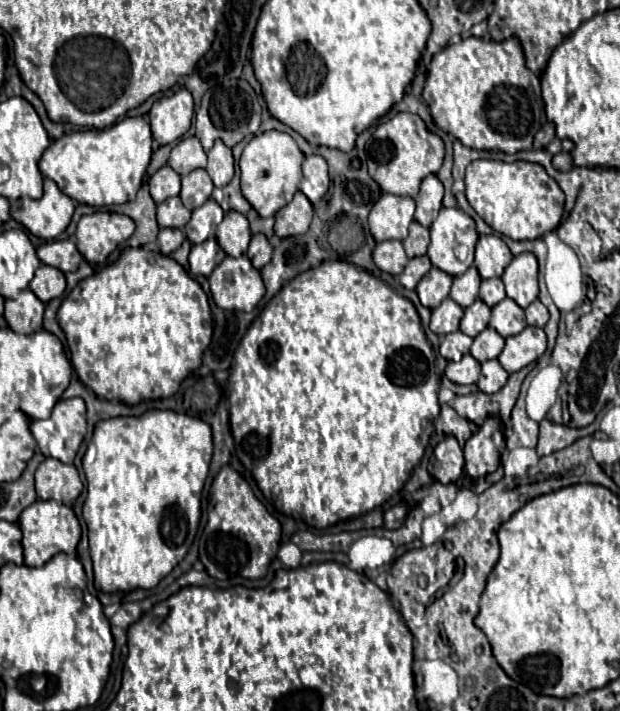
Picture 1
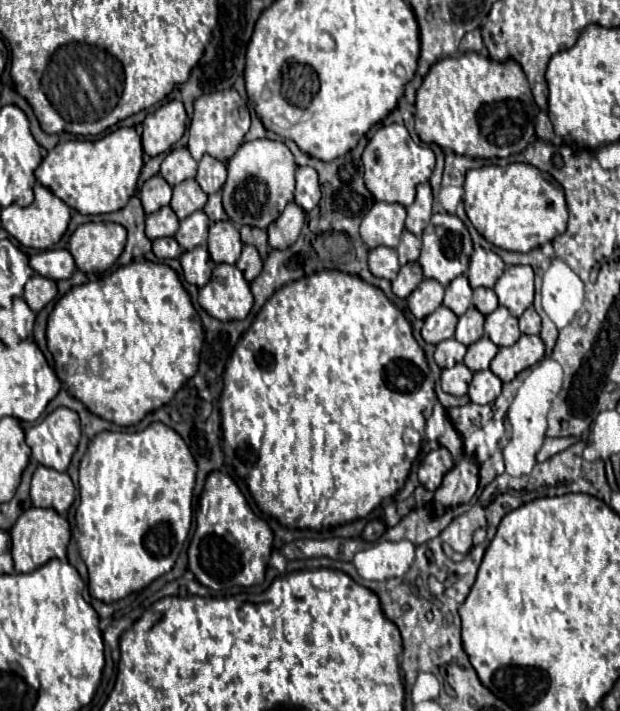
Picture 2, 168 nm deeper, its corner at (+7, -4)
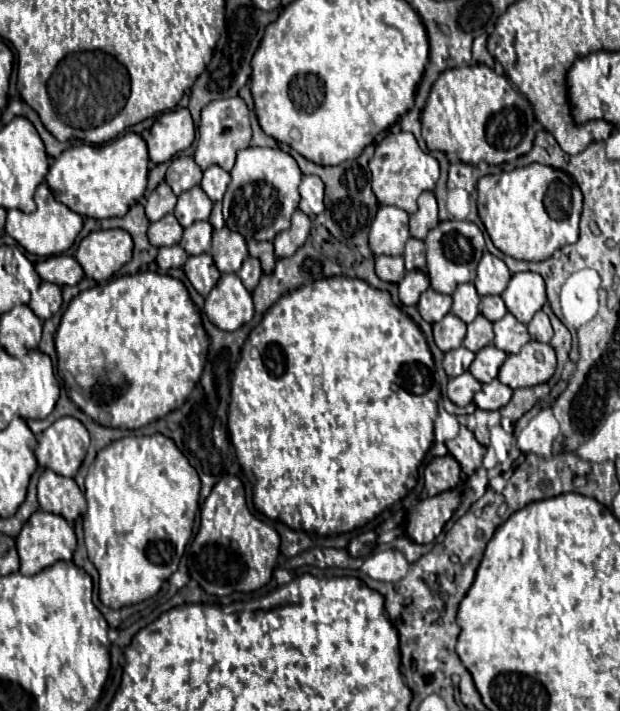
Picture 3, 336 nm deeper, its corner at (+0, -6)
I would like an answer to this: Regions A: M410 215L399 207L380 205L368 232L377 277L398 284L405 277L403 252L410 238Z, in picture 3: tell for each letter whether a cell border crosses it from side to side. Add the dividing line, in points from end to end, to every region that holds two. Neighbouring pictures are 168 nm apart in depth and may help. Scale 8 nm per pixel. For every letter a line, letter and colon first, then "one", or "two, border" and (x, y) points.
A: two, border (402, 256), (381, 254), (375, 257)

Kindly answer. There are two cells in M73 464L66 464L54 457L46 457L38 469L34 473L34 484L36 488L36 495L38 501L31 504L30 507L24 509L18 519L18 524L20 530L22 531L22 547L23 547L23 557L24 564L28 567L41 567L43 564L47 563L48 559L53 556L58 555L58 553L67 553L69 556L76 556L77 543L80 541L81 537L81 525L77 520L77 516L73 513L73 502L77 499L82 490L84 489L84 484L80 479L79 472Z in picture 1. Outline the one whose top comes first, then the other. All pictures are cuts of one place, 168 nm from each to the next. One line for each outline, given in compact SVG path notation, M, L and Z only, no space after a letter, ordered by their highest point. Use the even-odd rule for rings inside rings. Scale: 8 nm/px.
M46 457L34 473L38 500L52 500L72 507L84 484L73 464L66 464L54 457Z
M38 500L31 504L30 507L24 509L18 519L20 530L22 531L22 547L24 564L28 567L41 567L47 563L48 559L58 555L58 553L67 553L69 556L76 556L77 543L81 537L81 525L77 520L77 516L73 513L72 507L67 507L63 503L58 503L52 500Z

